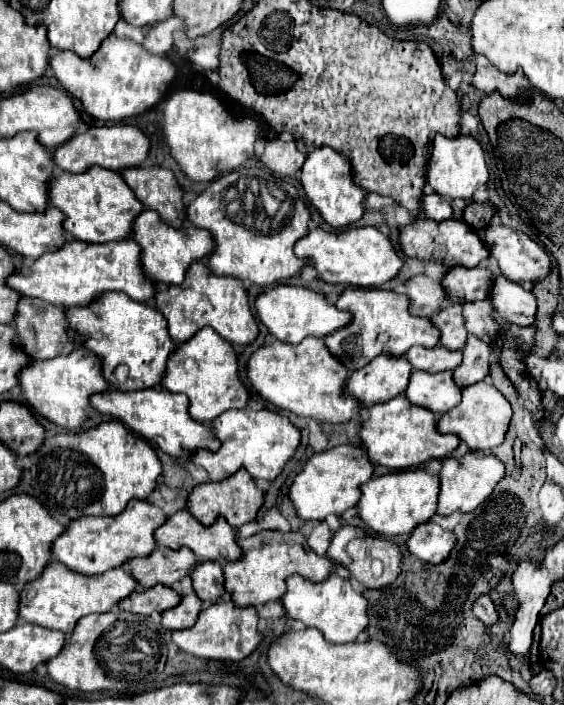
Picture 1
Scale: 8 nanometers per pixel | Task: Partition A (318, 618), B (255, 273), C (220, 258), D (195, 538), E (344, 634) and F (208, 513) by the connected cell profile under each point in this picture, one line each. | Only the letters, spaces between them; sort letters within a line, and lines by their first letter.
A E
B C
D
F

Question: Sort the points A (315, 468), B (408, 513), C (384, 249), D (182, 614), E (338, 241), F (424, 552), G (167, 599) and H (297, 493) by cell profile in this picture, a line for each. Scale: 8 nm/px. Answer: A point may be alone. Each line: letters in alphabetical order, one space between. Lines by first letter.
A H
B
C E
D
F
G

